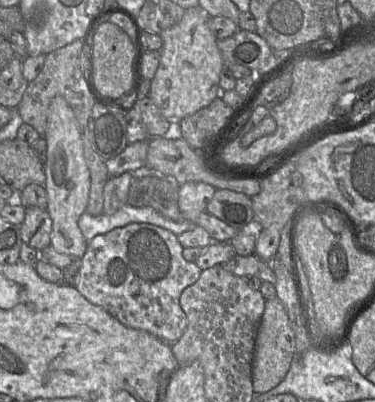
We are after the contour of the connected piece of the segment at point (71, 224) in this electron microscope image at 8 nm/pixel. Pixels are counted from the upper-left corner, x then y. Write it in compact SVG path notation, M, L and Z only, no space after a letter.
M55 96L50 102L47 126L42 137L47 145L43 166L46 175L46 210L52 219L51 246L60 253L82 258L88 242L78 226L78 219L87 208L90 171L84 156L78 122L72 108L62 96Z

